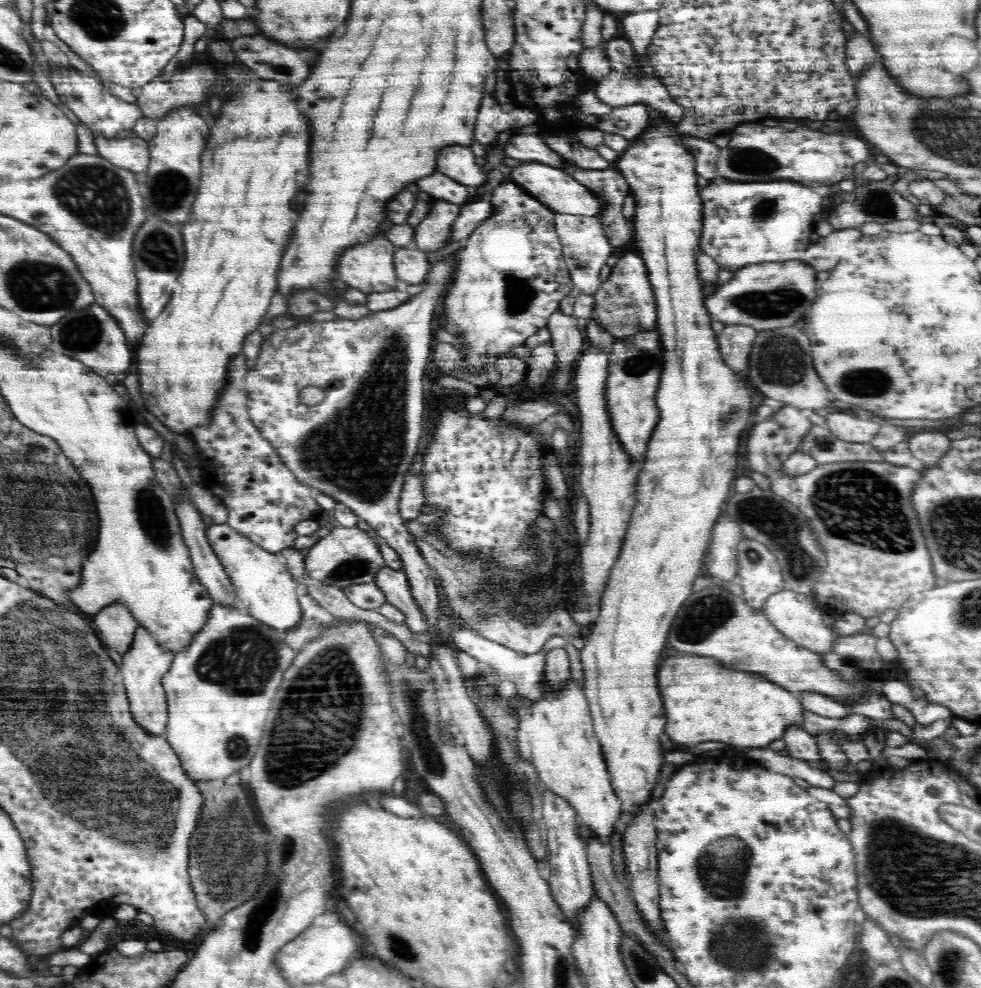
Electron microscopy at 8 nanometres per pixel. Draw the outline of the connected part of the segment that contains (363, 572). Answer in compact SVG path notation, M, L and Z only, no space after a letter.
M338 524L330 534L315 541L308 549L308 554L304 558L306 575L342 590L353 584L374 582L379 571L386 566L378 547L379 537L372 528L361 530L357 526L347 528Z

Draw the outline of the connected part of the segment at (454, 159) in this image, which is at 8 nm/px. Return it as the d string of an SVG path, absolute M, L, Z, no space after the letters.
M465 148L468 150L448 150L444 158L437 159L437 172L453 178L464 186L482 186L486 182L488 173L476 165L476 158L471 148Z

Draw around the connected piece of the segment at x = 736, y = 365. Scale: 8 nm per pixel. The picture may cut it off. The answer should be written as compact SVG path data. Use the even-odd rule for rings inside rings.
M743 324L725 325L724 329L717 335L720 354L724 362L732 366L735 372L746 372L748 354L757 334L757 330Z

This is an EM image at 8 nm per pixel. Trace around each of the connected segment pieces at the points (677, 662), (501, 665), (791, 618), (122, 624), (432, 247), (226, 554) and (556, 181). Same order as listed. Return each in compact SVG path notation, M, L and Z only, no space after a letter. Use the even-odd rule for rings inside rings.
M678 654L664 660L658 674L658 686L666 710L666 734L680 744L698 744L706 740L720 740L734 746L768 746L772 740L782 738L790 726L804 724L804 705L801 693L790 692L784 687L760 678L752 672L728 670L718 664L716 658Z
M454 624L451 630L450 642L457 650L464 650L470 656L476 657L480 662L484 662L488 668L492 668L496 672L496 676L500 680L512 680L516 684L516 692L518 697L526 696L527 698L533 696L534 688L541 689L544 680L545 669L545 652L536 654L524 654L520 656L515 650L508 650L506 646L494 644L494 642L480 636L476 631L466 629L463 626Z
M782 590L765 600L763 613L768 621L796 645L807 648L819 655L830 654L839 637L833 629L823 622L823 614L812 596L798 594L792 590Z
M116 602L92 618L96 622L96 630L104 638L104 644L118 654L127 654L138 628L138 623L134 621L128 609Z
M434 199L426 218L415 226L414 247L424 252L442 250L450 242L454 220L460 216L462 206Z
M227 523L208 524L205 536L234 585L238 606L264 626L282 633L300 626L303 620L299 605L302 588L287 570L287 565L284 566L275 554L254 544Z
M522 161L520 166L510 170L512 170L511 180L552 212L599 218L601 212L604 211L604 205L585 186L582 186L563 169L535 161Z

